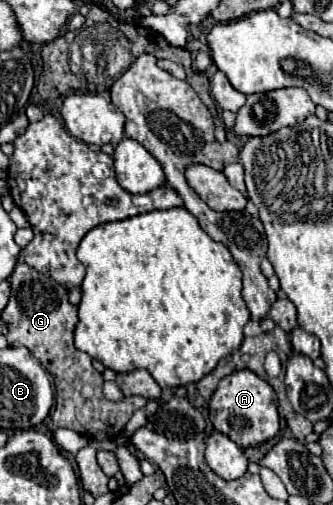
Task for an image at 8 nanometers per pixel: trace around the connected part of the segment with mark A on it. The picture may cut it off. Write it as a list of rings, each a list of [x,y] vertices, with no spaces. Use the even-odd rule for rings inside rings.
[[[250,369],[234,371],[232,375],[224,377],[218,383],[218,389],[210,399],[210,421],[218,433],[228,435],[240,447],[260,445],[276,437],[280,431],[276,393],[254,371]]]

